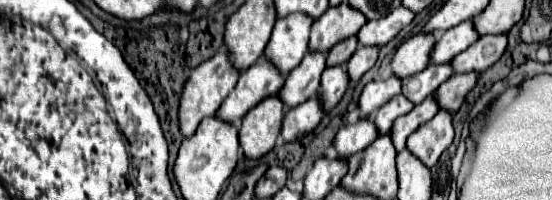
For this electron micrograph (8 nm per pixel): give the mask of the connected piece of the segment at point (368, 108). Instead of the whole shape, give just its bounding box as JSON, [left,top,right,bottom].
[360,75,402,117]

